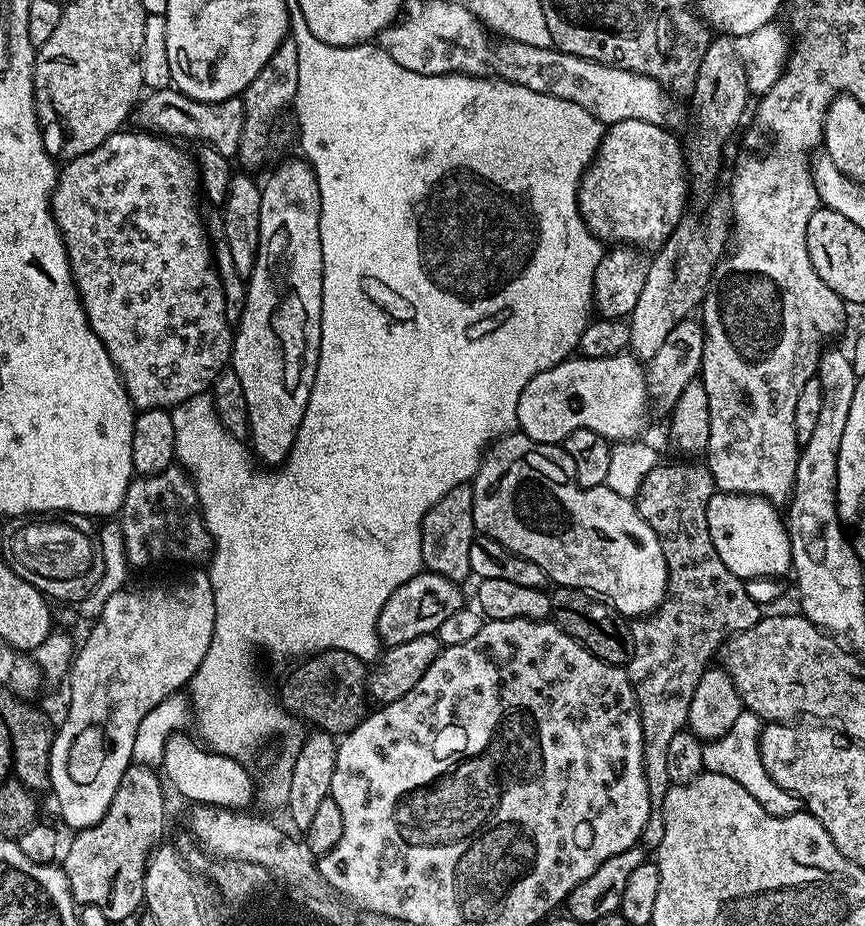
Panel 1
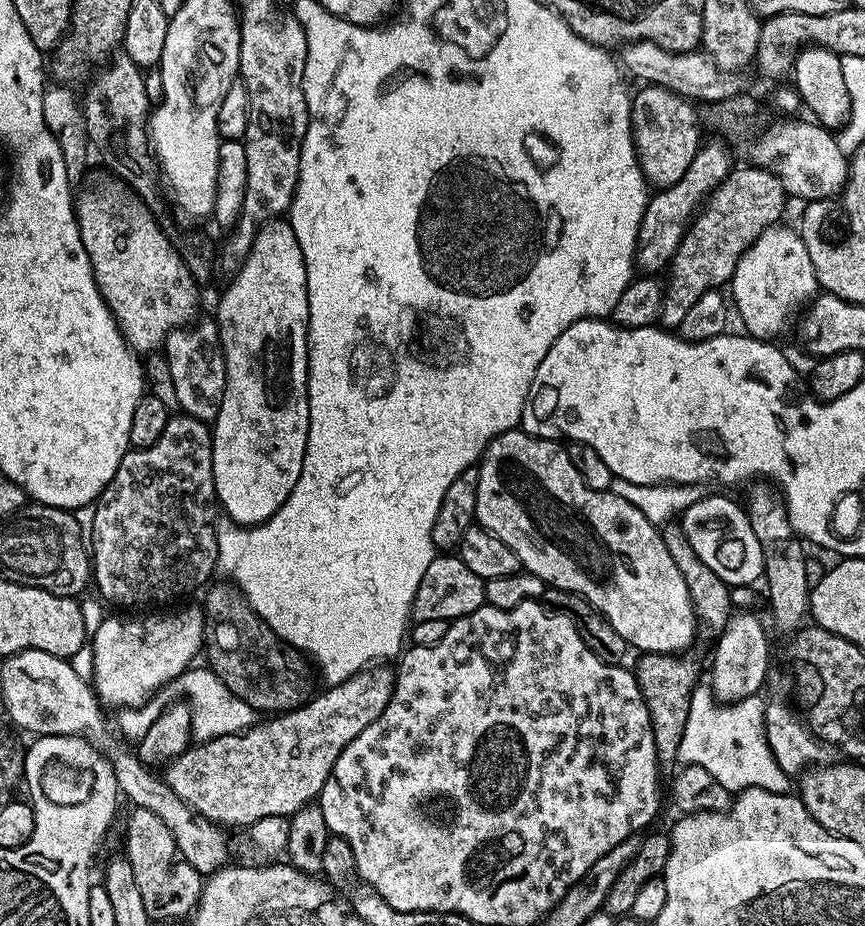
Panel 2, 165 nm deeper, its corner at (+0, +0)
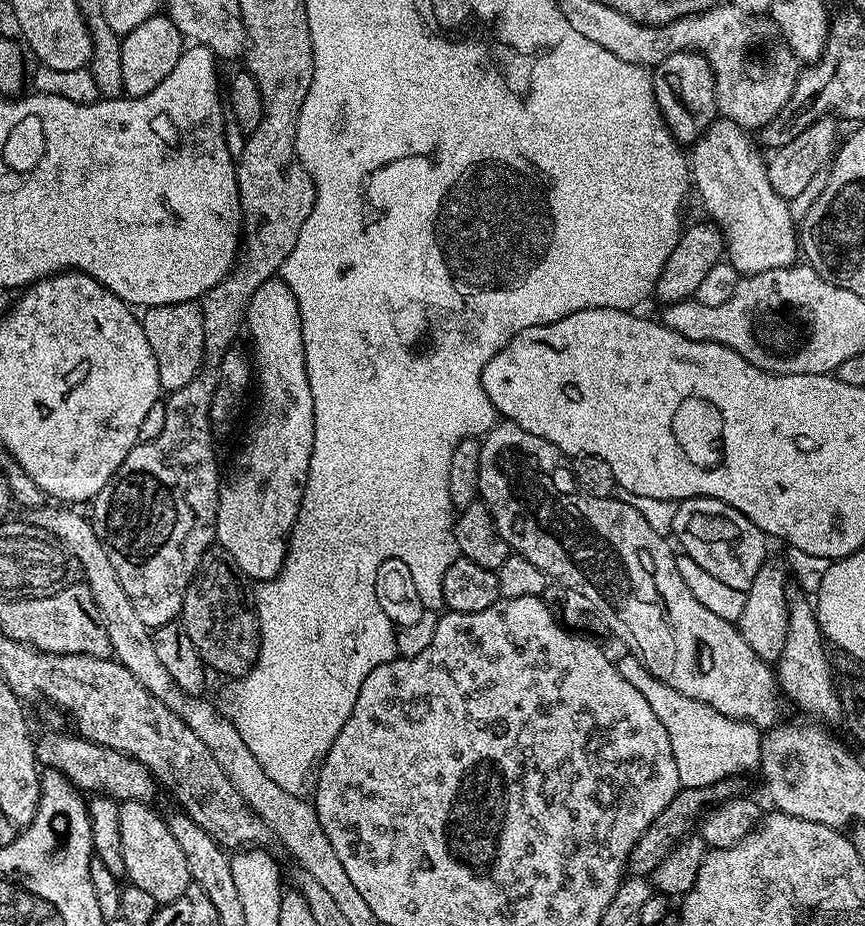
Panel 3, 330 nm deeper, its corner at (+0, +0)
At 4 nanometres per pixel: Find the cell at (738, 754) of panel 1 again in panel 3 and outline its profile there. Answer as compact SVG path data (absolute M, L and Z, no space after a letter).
M629 655L616 664L617 670L635 686L650 702L654 714L658 714L658 722L666 726L666 734L670 738L670 750L674 750L674 762L678 766L678 778L681 788L701 788L714 782L722 782L731 776L743 777L744 772L756 772L760 767L761 729L748 720L734 718L714 710L714 706L706 706L706 702L698 702L694 698L686 698L678 694L666 682L654 678L650 670L637 656Z

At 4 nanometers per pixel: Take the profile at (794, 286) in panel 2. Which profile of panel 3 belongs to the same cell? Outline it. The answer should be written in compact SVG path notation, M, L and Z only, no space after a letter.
M713 120L710 127L691 145L690 180L694 185L695 195L696 192L700 195L700 200L708 211L707 219L724 234L727 263L734 265L741 274L790 268L798 260L798 222L792 216L791 203L781 198L774 186L770 186L765 157L760 157L761 149L754 140L752 145L748 136L751 135L733 120Z

